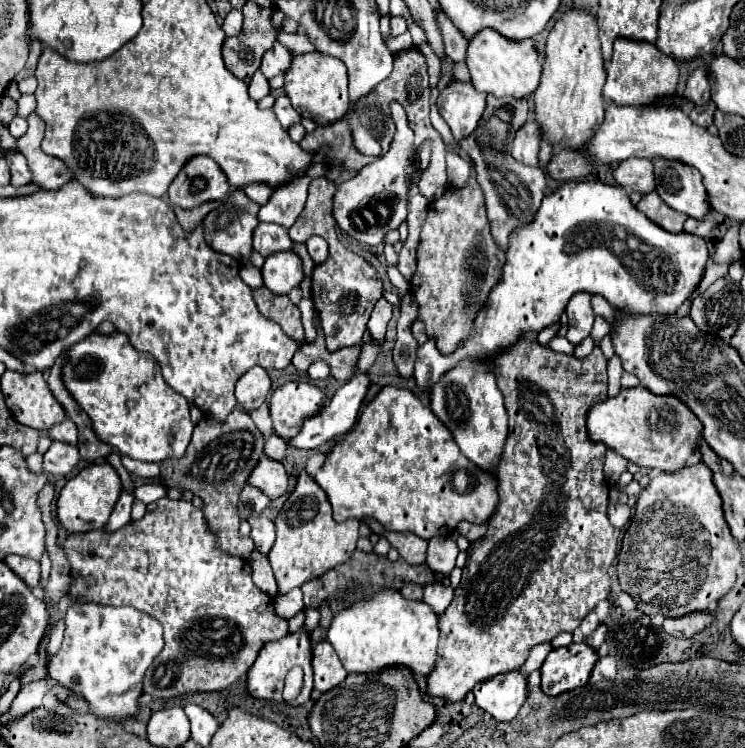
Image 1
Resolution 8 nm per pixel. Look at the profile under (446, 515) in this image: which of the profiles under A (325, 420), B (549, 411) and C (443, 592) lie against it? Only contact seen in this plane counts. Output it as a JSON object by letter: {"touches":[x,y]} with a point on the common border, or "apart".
{"A":{"touches":[354,424]},"B":{"touches":[497,501]},"C":"apart"}

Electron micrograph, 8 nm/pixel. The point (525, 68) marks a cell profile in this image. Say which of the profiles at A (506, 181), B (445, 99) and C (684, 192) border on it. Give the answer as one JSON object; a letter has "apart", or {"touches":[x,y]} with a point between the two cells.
{"A":{"touches":[508,97]},"B":{"touches":[477,90]},"C":"apart"}

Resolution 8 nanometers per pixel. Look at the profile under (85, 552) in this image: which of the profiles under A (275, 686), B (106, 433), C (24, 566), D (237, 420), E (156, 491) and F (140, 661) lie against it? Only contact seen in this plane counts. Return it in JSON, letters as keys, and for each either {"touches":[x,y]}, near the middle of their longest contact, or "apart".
{"A":{"touches":[261,649]},"B":"apart","C":"apart","D":{"touches":[216,539]},"E":{"touches":[156,500]},"F":{"touches":[143,612]}}

